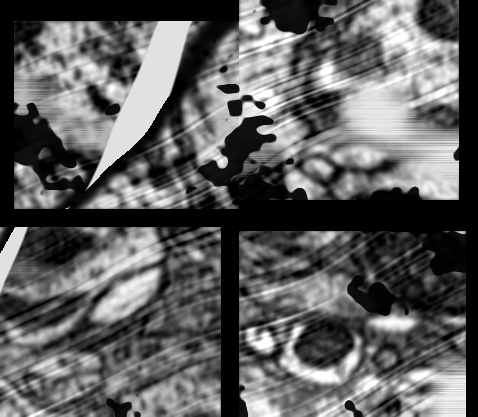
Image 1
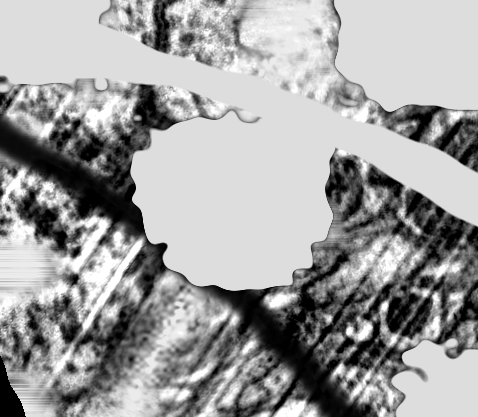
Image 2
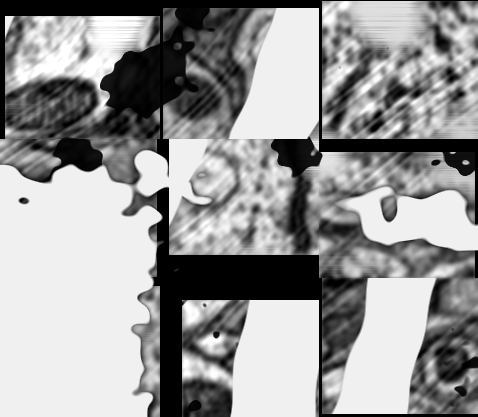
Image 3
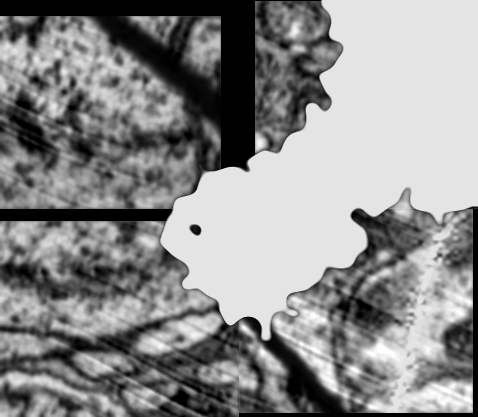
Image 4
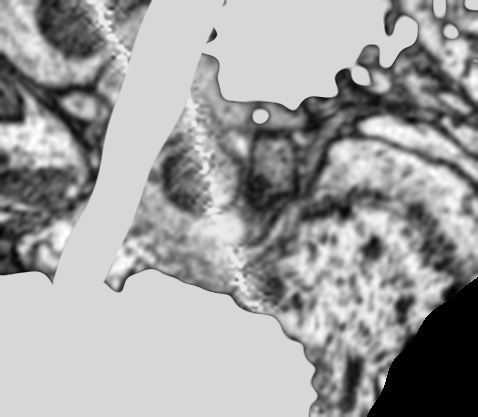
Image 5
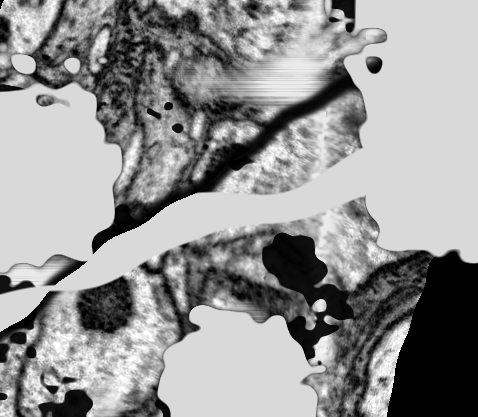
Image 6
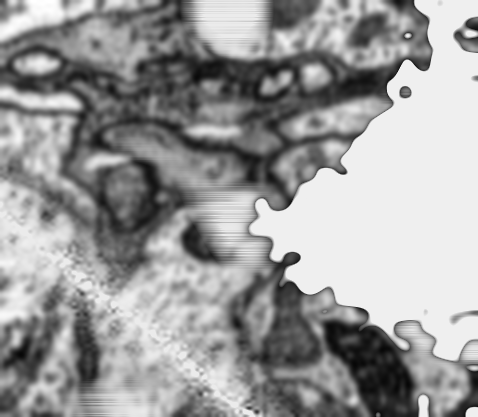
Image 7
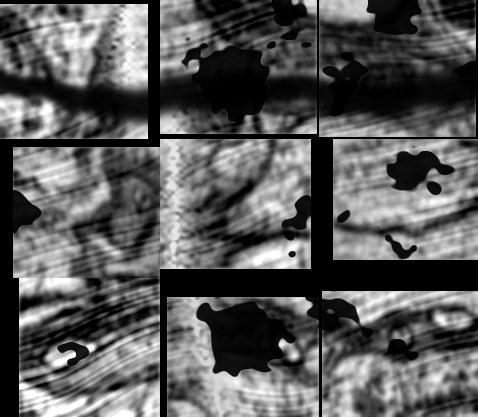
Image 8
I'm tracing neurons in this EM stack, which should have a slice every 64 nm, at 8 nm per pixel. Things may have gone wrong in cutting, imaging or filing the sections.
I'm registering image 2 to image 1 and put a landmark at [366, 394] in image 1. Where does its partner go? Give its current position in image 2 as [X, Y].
[466, 338]

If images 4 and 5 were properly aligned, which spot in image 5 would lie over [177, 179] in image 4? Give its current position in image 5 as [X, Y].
[302, 251]

